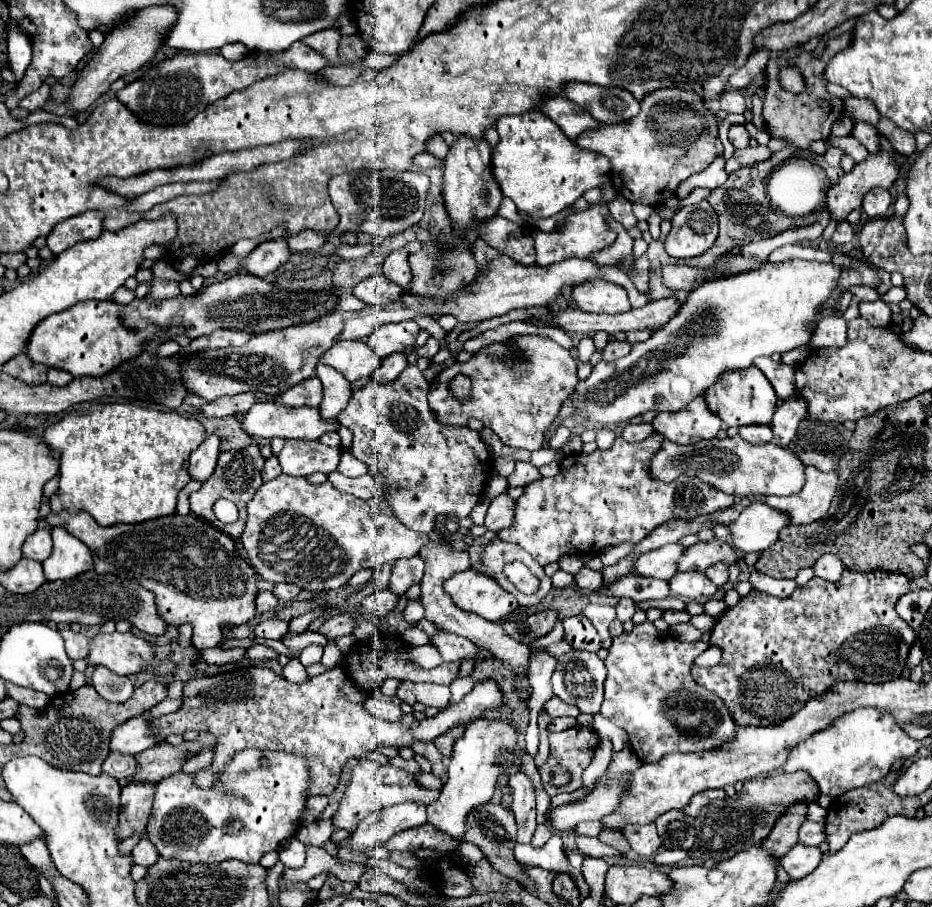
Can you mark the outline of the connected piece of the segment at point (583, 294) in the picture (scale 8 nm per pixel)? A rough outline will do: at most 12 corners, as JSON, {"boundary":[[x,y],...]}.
{"boundary":[[607,280],[573,288],[583,312],[631,308],[627,290]]}

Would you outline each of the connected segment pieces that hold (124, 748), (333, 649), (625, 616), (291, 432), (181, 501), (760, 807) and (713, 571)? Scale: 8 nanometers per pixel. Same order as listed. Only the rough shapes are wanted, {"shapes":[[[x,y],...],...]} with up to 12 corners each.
{"shapes":[[[135,716],[115,728],[111,750],[139,754],[155,746],[151,720]],[[327,640],[321,664],[337,666],[341,650],[335,640]],[[621,598],[615,609],[621,622],[631,620],[633,600]],[[257,402],[243,430],[263,438],[319,440],[337,420],[319,408]],[[191,480],[178,494],[176,512],[190,514],[189,495],[201,488],[202,482]],[[801,770],[749,780],[701,810],[689,856],[727,860],[821,792]],[[725,564],[709,566],[705,572],[715,586],[727,582],[727,566]]]}

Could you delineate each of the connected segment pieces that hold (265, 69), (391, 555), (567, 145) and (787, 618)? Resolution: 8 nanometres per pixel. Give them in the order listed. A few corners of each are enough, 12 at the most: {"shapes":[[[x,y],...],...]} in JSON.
{"shapes":[[[303,42],[281,54],[179,52],[117,92],[145,124],[187,124],[285,66],[315,74]],[[281,474],[241,542],[273,584],[345,586],[429,536],[361,500]],[[539,110],[495,122],[491,166],[543,220],[609,180]],[[897,572],[815,576],[727,608],[693,678],[737,726],[843,680],[899,678]]]}

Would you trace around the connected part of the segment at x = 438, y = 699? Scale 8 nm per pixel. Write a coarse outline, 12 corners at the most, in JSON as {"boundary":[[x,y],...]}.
{"boundary":[[401,682],[397,698],[409,706],[445,708],[449,686]]}

